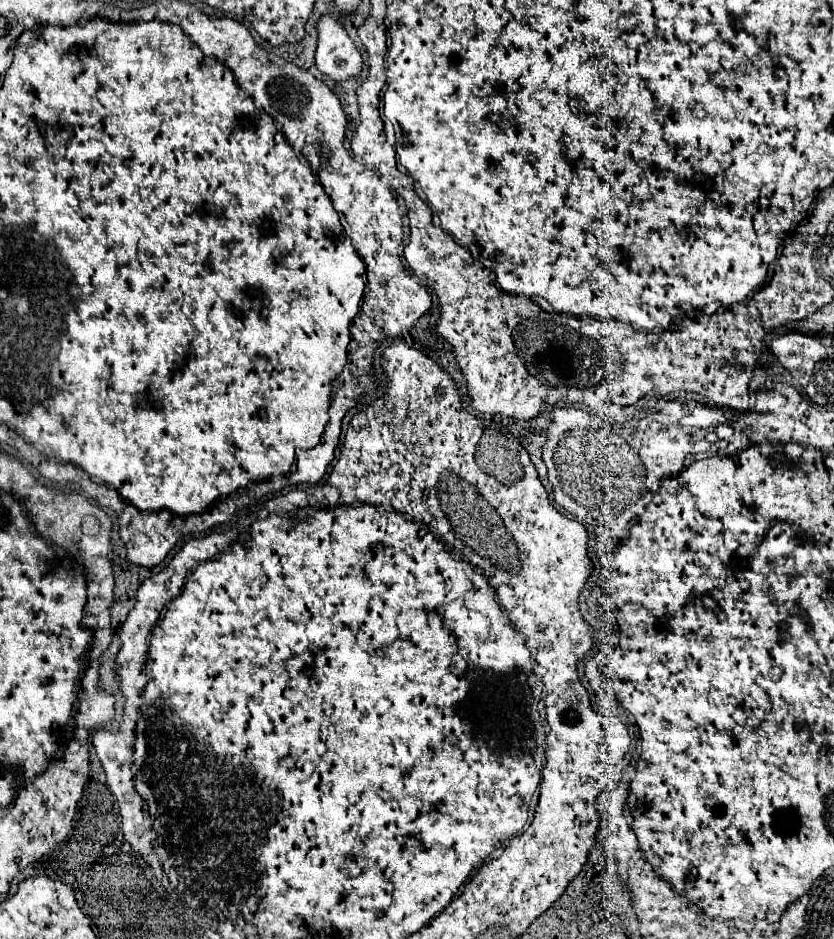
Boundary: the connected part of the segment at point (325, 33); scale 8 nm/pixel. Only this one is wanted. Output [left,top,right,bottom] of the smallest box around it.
[316,12,362,82]

